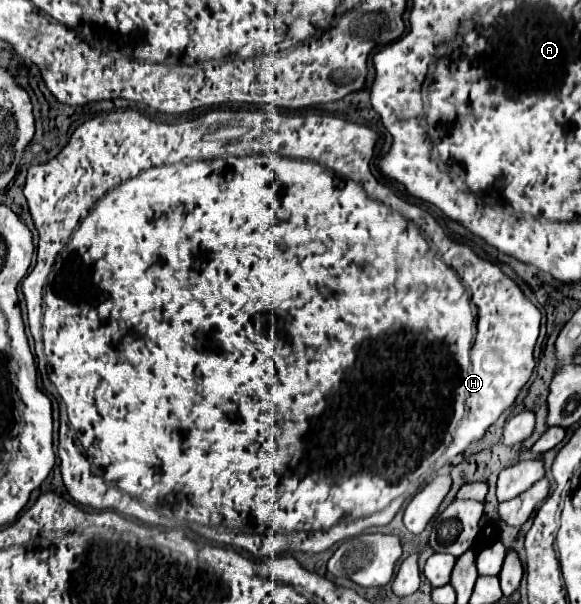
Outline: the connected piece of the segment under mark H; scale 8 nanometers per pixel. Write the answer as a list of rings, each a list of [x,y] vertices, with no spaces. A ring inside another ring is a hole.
[[[216,108],[211,109],[206,114],[202,114],[202,116],[198,116],[198,118],[194,118],[194,120],[166,123],[146,118],[146,116],[138,114],[136,110],[114,110],[114,112],[108,112],[108,114],[98,114],[98,116],[90,118],[90,120],[86,120],[84,124],[80,124],[74,130],[70,142],[58,152],[56,158],[48,160],[46,164],[36,164],[36,166],[28,168],[24,196],[28,200],[28,208],[30,208],[34,226],[38,230],[38,250],[36,250],[38,260],[36,260],[34,270],[22,280],[22,292],[24,292],[24,298],[26,298],[28,322],[35,343],[34,354],[37,359],[37,368],[41,374],[45,372],[48,374],[50,382],[56,386],[56,390],[62,400],[59,413],[58,456],[60,456],[60,470],[62,470],[64,486],[68,488],[70,496],[82,506],[88,506],[88,508],[94,508],[94,510],[120,510],[120,514],[125,517],[148,526],[160,526],[170,529],[173,528],[173,524],[177,526],[179,524],[179,526],[183,527],[184,520],[196,522],[196,524],[204,524],[204,526],[196,526],[194,532],[204,536],[204,538],[208,538],[208,540],[214,540],[218,544],[228,544],[228,546],[238,546],[242,550],[248,550],[256,558],[266,558],[266,556],[276,556],[276,554],[282,554],[282,552],[324,552],[324,550],[328,550],[330,546],[334,546],[337,542],[352,538],[352,536],[358,536],[358,534],[362,534],[370,528],[384,526],[392,518],[394,519],[394,516],[403,515],[408,502],[413,498],[412,494],[414,492],[417,493],[422,485],[432,482],[436,476],[450,476],[453,468],[449,465],[451,460],[458,454],[462,454],[472,442],[478,442],[484,436],[488,426],[494,424],[498,420],[498,416],[506,408],[510,408],[514,404],[518,392],[528,382],[528,378],[532,374],[532,368],[536,364],[532,352],[534,352],[536,338],[539,336],[542,314],[522,294],[522,290],[510,278],[506,278],[506,274],[496,264],[478,258],[468,246],[456,244],[450,238],[446,238],[444,230],[438,228],[436,220],[428,212],[424,212],[420,206],[410,203],[406,198],[398,197],[388,185],[380,183],[370,174],[370,166],[368,164],[370,164],[370,160],[374,156],[374,142],[376,142],[376,134],[370,128],[360,126],[360,124],[355,122],[342,120],[342,118],[336,118],[336,116],[320,116],[320,114],[280,116],[278,112],[272,112],[272,110],[259,111]],[[206,154],[210,158],[214,158],[214,160],[188,162],[188,158],[206,158]],[[420,220],[422,220],[422,230],[426,232],[426,238],[432,242],[436,254],[448,266],[430,250],[430,244],[426,242],[426,238],[422,236],[420,227],[416,223],[420,222]],[[398,496],[400,496],[400,506],[404,504],[401,509],[394,508],[394,504],[392,504]],[[228,528],[236,528],[236,532],[253,534],[253,536],[236,536]],[[272,532],[316,532],[316,534],[272,534]]]

